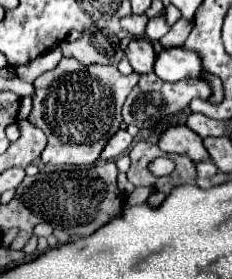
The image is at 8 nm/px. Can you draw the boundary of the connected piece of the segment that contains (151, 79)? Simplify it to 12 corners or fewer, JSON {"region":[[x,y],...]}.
{"region":[[143,74],[123,104],[123,122],[151,128],[207,100],[203,78],[175,84]]}

